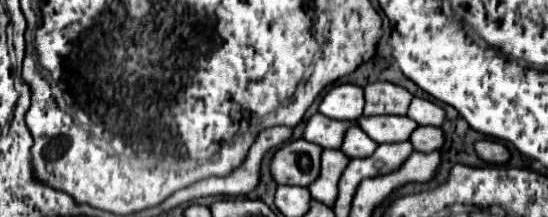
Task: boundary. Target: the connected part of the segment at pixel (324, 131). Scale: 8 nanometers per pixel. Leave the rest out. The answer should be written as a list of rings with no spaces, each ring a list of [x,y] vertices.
[[[314,114],[304,128],[304,140],[318,144],[322,148],[340,148],[344,132],[356,122],[336,122],[322,114]]]

